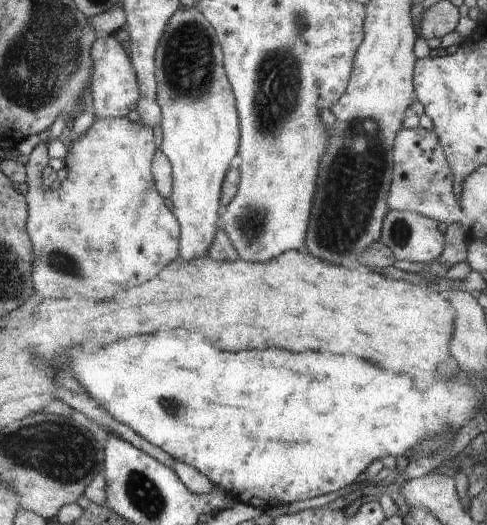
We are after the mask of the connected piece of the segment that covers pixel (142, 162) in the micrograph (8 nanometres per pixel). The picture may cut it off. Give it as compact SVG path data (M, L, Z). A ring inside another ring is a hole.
M97 118L96 124L88 130L88 134L78 140L76 144L71 144L69 148L69 155L67 156L67 167L69 171L68 178L62 182L57 190L52 190L44 184L44 170L50 162L50 155L48 154L48 140L42 140L30 153L30 160L28 160L28 202L29 202L29 231L33 243L35 244L35 284L33 290L35 295L41 298L74 298L76 294L80 296L88 296L90 300L112 300L118 296L118 292L128 290L128 288L136 288L144 282L150 282L152 278L158 278L162 275L172 263L181 258L181 239L183 238L183 229L176 214L172 211L172 206L167 197L160 192L159 184L156 184L155 177L155 160L156 154L159 151L154 140L154 128L150 128L148 124L138 121L134 122L132 119L126 118Z

